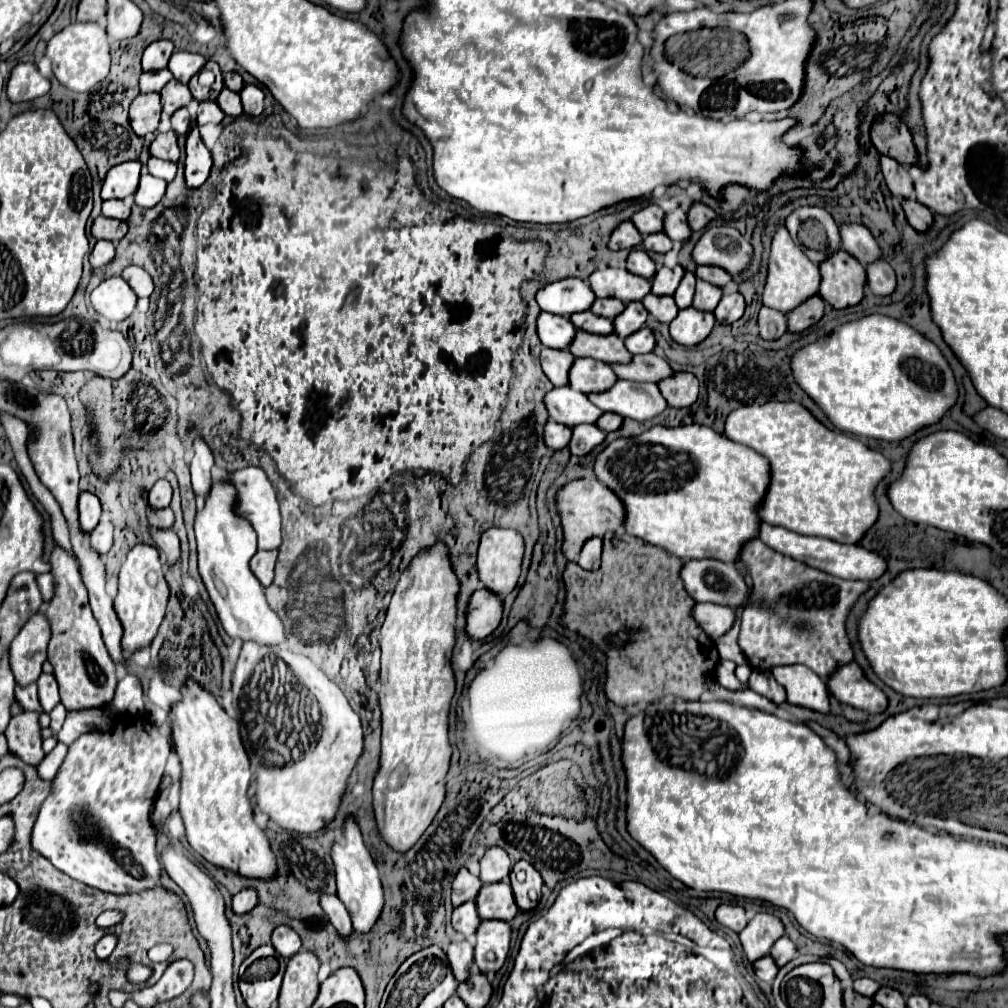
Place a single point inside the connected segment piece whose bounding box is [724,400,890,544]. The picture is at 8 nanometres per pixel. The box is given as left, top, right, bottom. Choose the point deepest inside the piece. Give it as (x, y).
(821, 482)

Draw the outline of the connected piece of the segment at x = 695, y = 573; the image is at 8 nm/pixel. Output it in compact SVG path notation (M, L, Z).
M686 560L680 568L680 580L688 596L696 602L716 602L722 606L746 606L750 600L744 578L732 564L720 560Z

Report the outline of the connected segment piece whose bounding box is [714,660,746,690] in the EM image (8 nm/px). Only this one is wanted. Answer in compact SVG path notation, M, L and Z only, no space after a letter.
M720 660L718 666L716 666L716 680L724 686L724 688L730 688L730 690L736 690L736 688L746 688L746 684L740 684L734 676L734 668L736 664L730 662L730 660Z

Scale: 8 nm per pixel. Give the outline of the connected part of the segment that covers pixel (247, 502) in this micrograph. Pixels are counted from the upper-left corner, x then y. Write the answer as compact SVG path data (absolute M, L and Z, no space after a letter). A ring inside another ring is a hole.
M248 466L248 468L228 474L228 480L236 488L236 512L252 524L252 528L258 536L258 548L260 550L278 548L282 542L280 540L280 508L278 508L278 500L276 500L276 494L272 490L272 484L270 484L266 472L262 468Z

